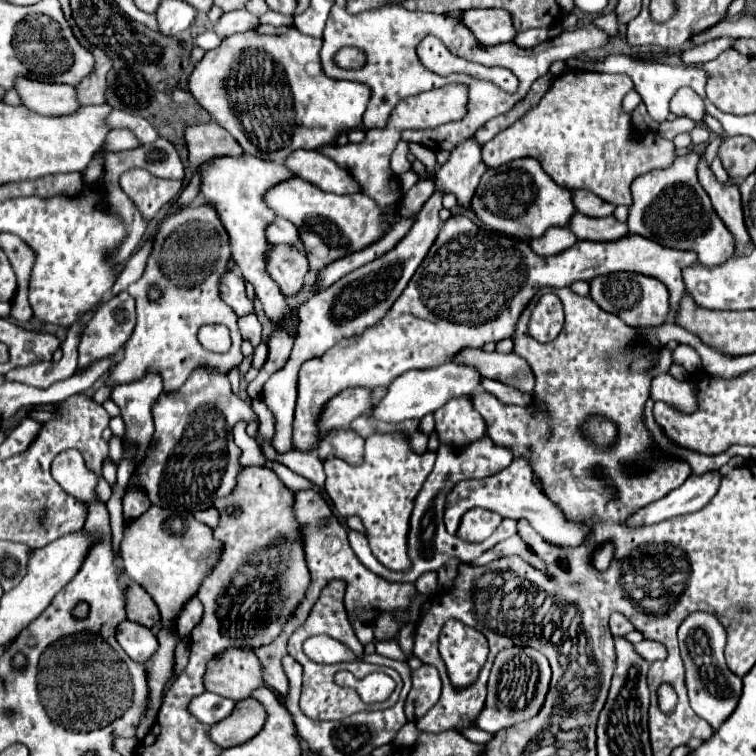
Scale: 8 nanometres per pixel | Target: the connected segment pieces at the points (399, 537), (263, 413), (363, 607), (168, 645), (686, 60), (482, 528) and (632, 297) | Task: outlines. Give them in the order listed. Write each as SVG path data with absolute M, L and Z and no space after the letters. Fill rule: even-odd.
M374 433L366 437L366 457L362 465L348 465L342 459L328 459L324 463L326 471L326 493L332 499L334 507L342 517L360 515L362 525L366 527L366 539L370 543L370 549L374 557L386 565L392 571L406 571L412 567L410 555L408 555L408 529L410 529L410 515L414 509L414 499L418 491L422 489L426 477L430 475L436 461L436 453L427 451L422 455L416 455L406 441L404 435L398 433Z
M260 399L253 400L251 402L251 405L260 422L260 429L258 429L258 435L260 435L262 439L272 439L274 435L273 414L267 408L264 402Z
M298 491L296 493L296 503L294 503L294 511L298 521L302 523L304 529L304 547L306 547L306 563L312 575L312 585L306 593L306 599L300 603L300 607L296 609L294 617L286 623L286 629L282 631L282 635L272 641L270 645L262 647L262 649L254 649L254 653L258 655L258 659L262 661L262 667L266 669L266 687L270 687L272 691L278 691L282 697L286 697L286 689L288 689L288 677L282 669L282 657L286 655L286 643L288 637L306 621L310 609L314 607L314 603L320 597L320 591L334 579L340 579L346 583L346 595L354 597L354 603L346 603L348 615L360 619L362 623L366 621L366 625L372 625L374 619L382 613L394 613L396 621L400 627L404 627L406 623L414 623L420 621L424 617L424 613L428 611L430 603L424 595L420 595L414 587L414 583L390 583L378 575L374 575L370 569L366 569L358 557L354 555L354 551L348 545L348 531L346 527L340 523L340 519L332 513L332 509L328 507L326 499L316 493L316 491Z
M152 505L148 509L148 513L144 513L142 517L138 517L138 521L132 521L124 529L124 539L122 539L120 551L122 551L122 561L124 561L126 575L132 581L140 583L150 593L150 597L156 601L156 605L160 607L160 613L162 613L162 627L156 633L160 647L154 653L154 657L150 659L150 665L146 667L146 673L148 673L148 691L150 693L148 693L148 703L146 703L146 709L144 709L144 717L140 719L140 723L136 727L136 737L138 739L146 737L146 733L152 729L152 725L156 721L156 715L160 711L160 705L162 705L164 689L166 689L168 681L174 675L174 649L176 649L176 643L178 643L178 623L176 623L176 619L180 617L186 601L190 601L192 597L196 597L196 593L198 593L202 581L206 579L206 575L210 573L210 569L214 569L214 565L218 563L218 559L222 555L222 547L224 547L222 541L214 539L212 529L208 525L196 521L192 515L170 515L168 509L160 509L156 505Z
M720 37L720 39L714 39L714 41L708 41L704 45L698 45L698 47L690 47L686 51L682 51L680 59L684 65L700 65L700 63L706 63L714 57L718 57L722 51L726 51L728 47L734 45L734 39L730 37Z
M470 509L464 517L462 517L462 525L458 529L458 537L464 541L484 541L498 525L500 525L502 517L498 517L498 513L488 511L488 509Z
M618 273L610 277L596 277L590 281L590 297L608 313L616 313L630 327L656 327L668 321L668 289L654 277Z

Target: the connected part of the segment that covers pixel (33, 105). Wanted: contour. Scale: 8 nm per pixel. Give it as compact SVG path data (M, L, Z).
M18 79L16 91L20 93L22 103L40 115L62 117L82 107L76 97L76 87L70 85L50 85Z

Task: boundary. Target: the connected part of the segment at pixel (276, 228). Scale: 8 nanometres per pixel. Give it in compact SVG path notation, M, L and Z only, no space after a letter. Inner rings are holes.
M276 217L274 223L270 223L270 229L266 229L266 237L272 245L294 245L294 247L302 247L300 241L300 233L296 229L294 223L290 223L288 219Z

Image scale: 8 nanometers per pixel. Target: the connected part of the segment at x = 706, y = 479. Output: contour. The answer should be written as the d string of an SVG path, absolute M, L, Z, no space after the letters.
M710 471L704 475L690 475L682 483L682 487L674 489L666 497L654 501L652 505L634 513L634 517L630 517L630 521L628 521L628 525L642 527L642 525L650 525L650 523L660 523L674 515L700 511L718 493L718 487L720 487L718 471Z

